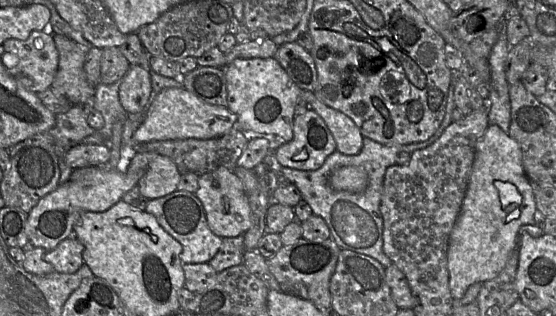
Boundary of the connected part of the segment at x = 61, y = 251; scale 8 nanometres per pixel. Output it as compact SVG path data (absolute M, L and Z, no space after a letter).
M74 237L61 241L54 249L46 251L44 260L58 273L74 273L84 263L83 244Z

